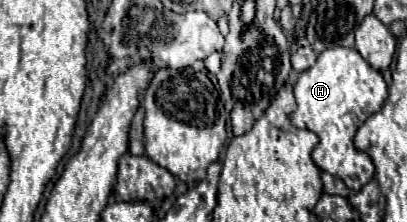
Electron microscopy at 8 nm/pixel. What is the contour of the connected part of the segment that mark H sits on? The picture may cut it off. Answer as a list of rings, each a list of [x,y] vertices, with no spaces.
[[[329,48],[319,54],[313,68],[299,74],[295,82],[297,110],[291,124],[307,128],[319,136],[319,146],[312,152],[313,162],[320,170],[339,176],[347,188],[359,192],[375,176],[373,160],[353,144],[357,128],[381,108],[387,98],[387,82],[355,48]]]

